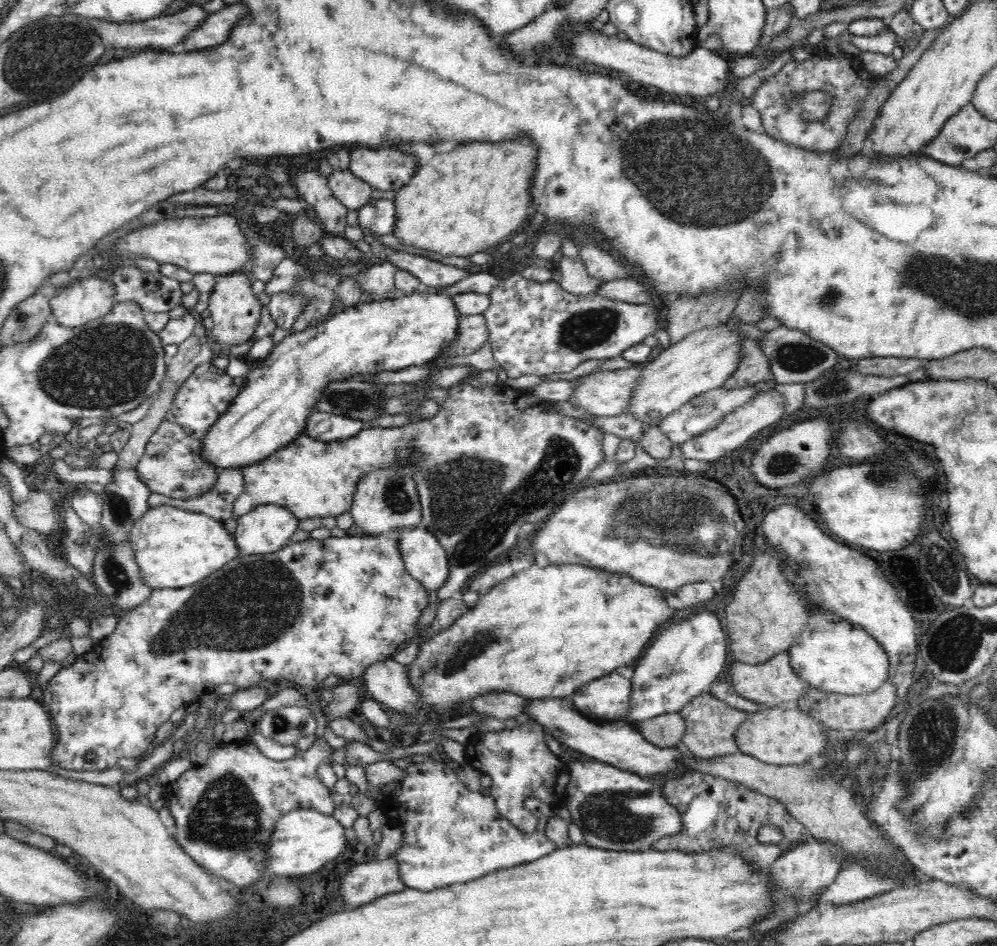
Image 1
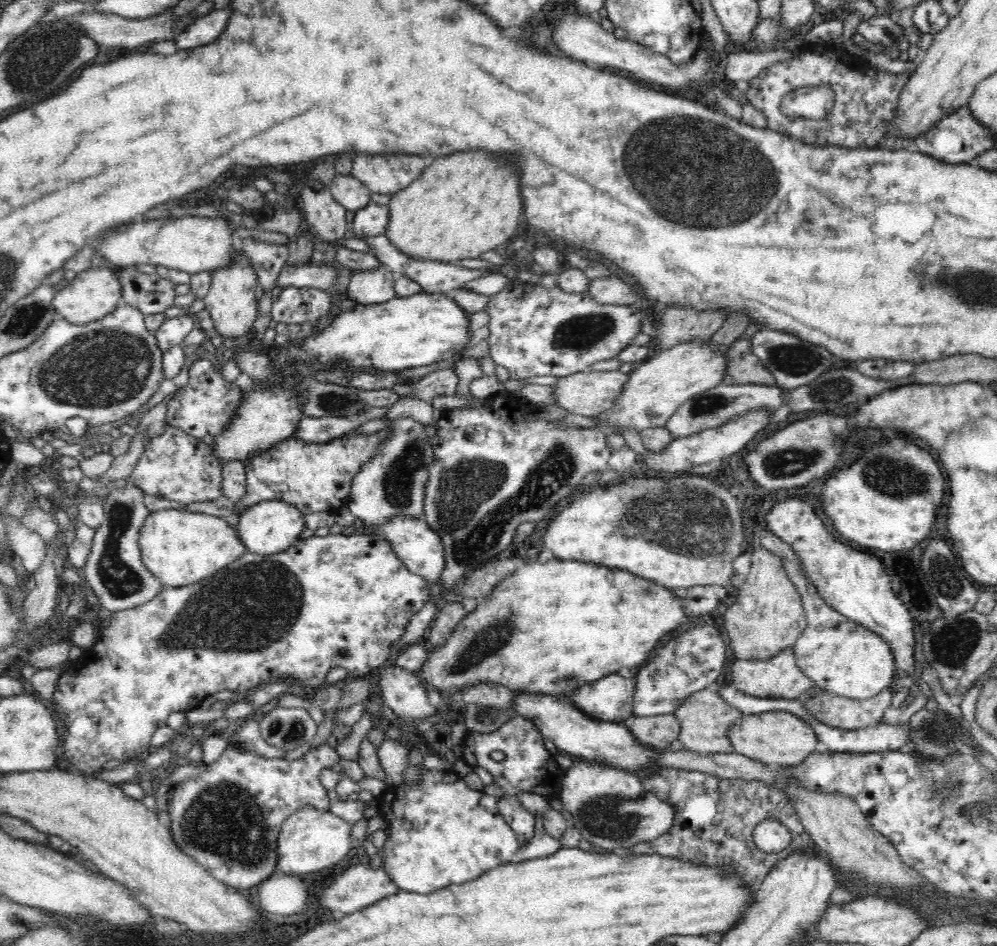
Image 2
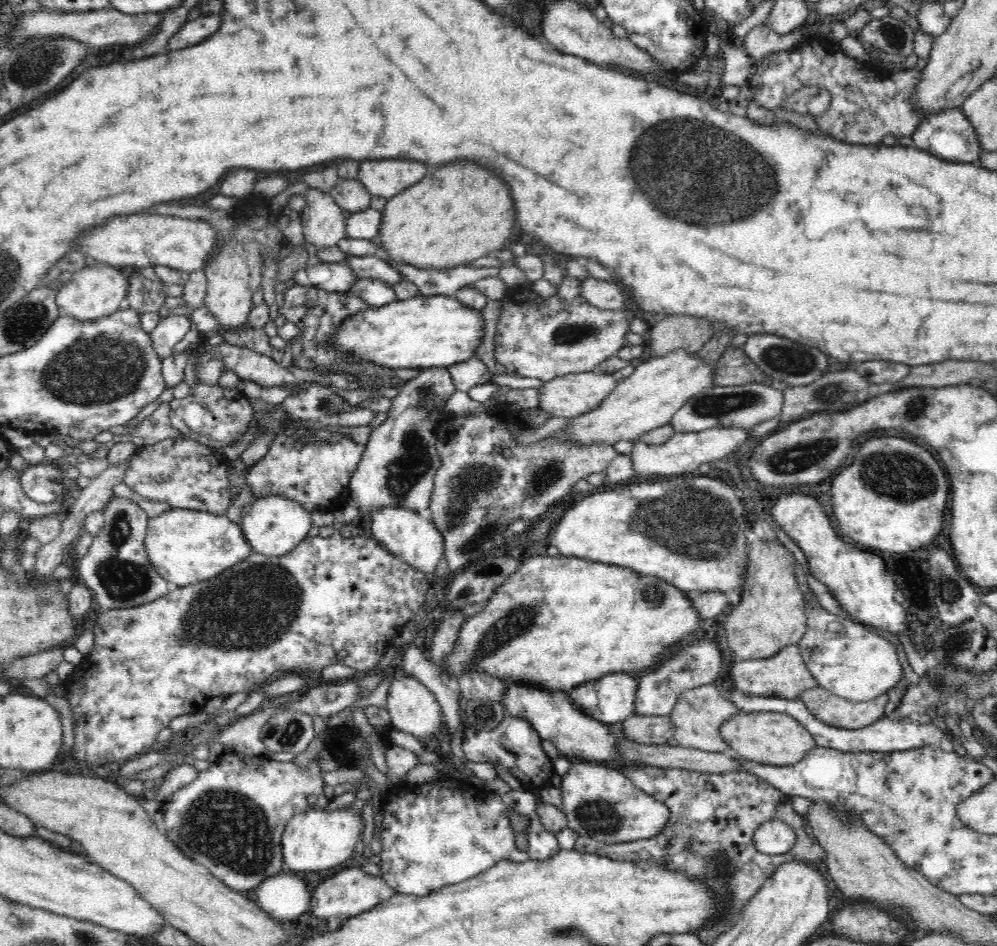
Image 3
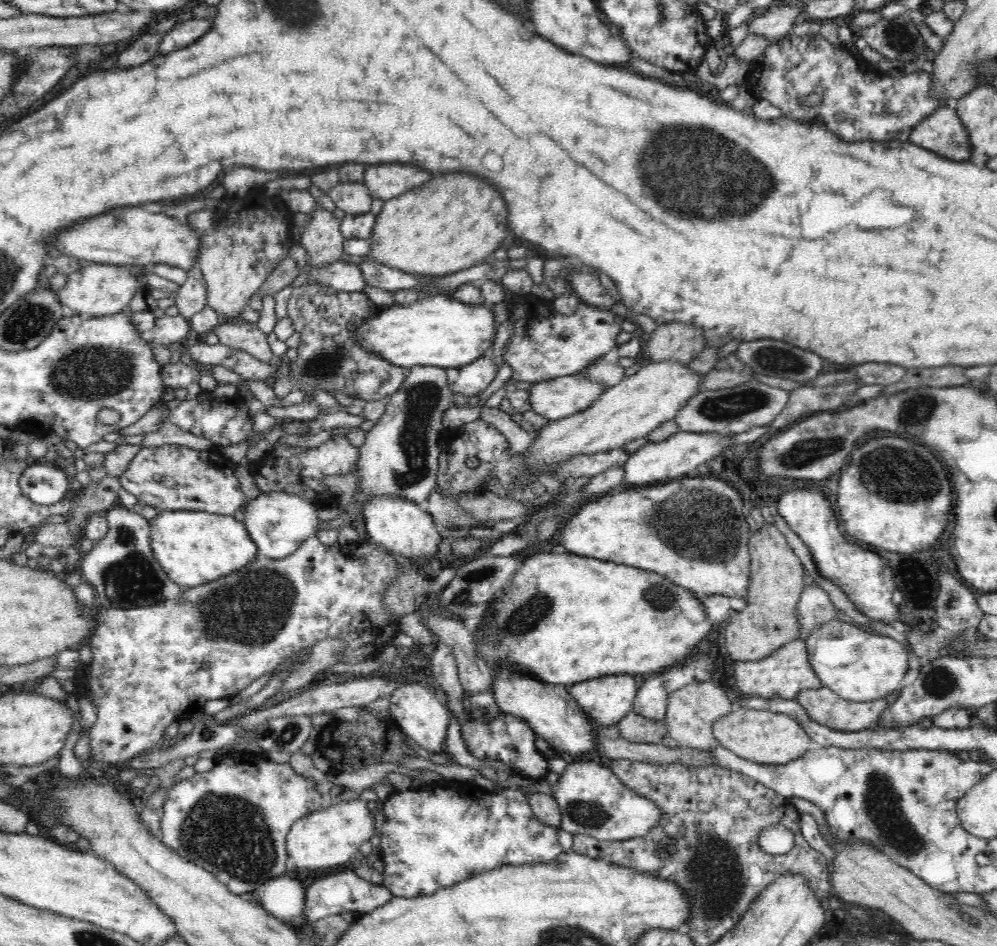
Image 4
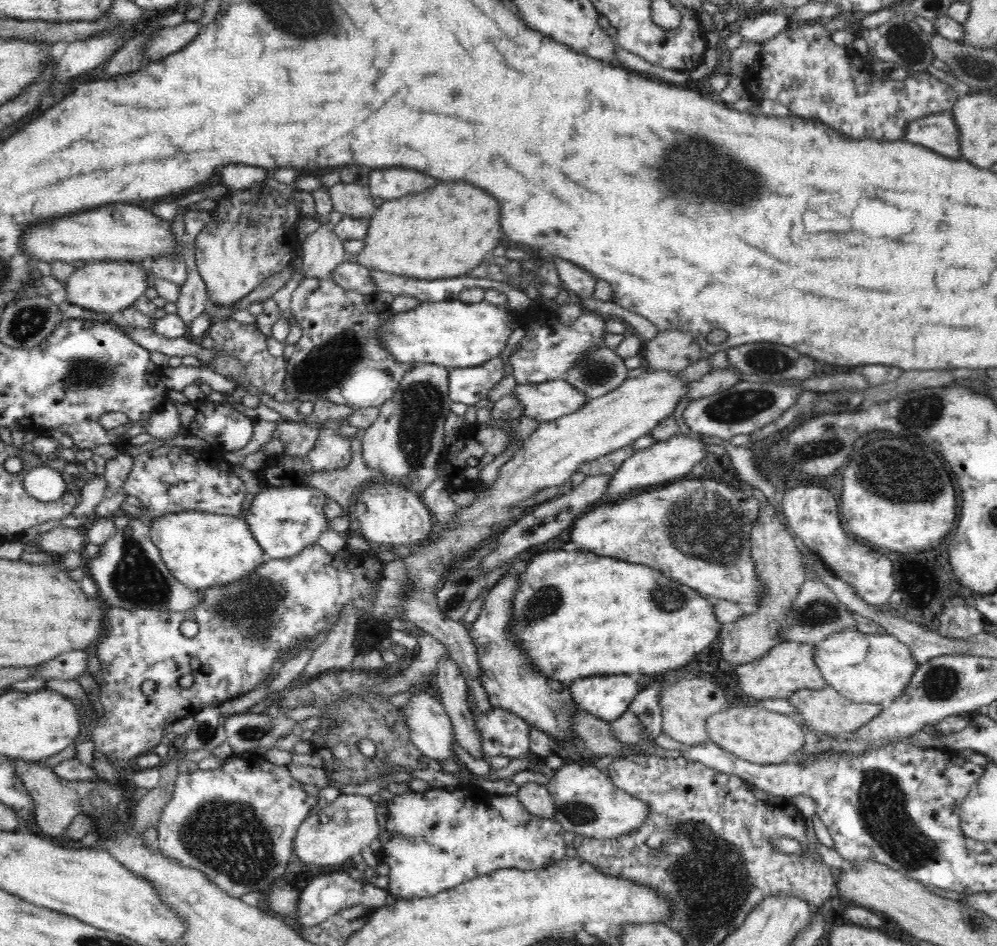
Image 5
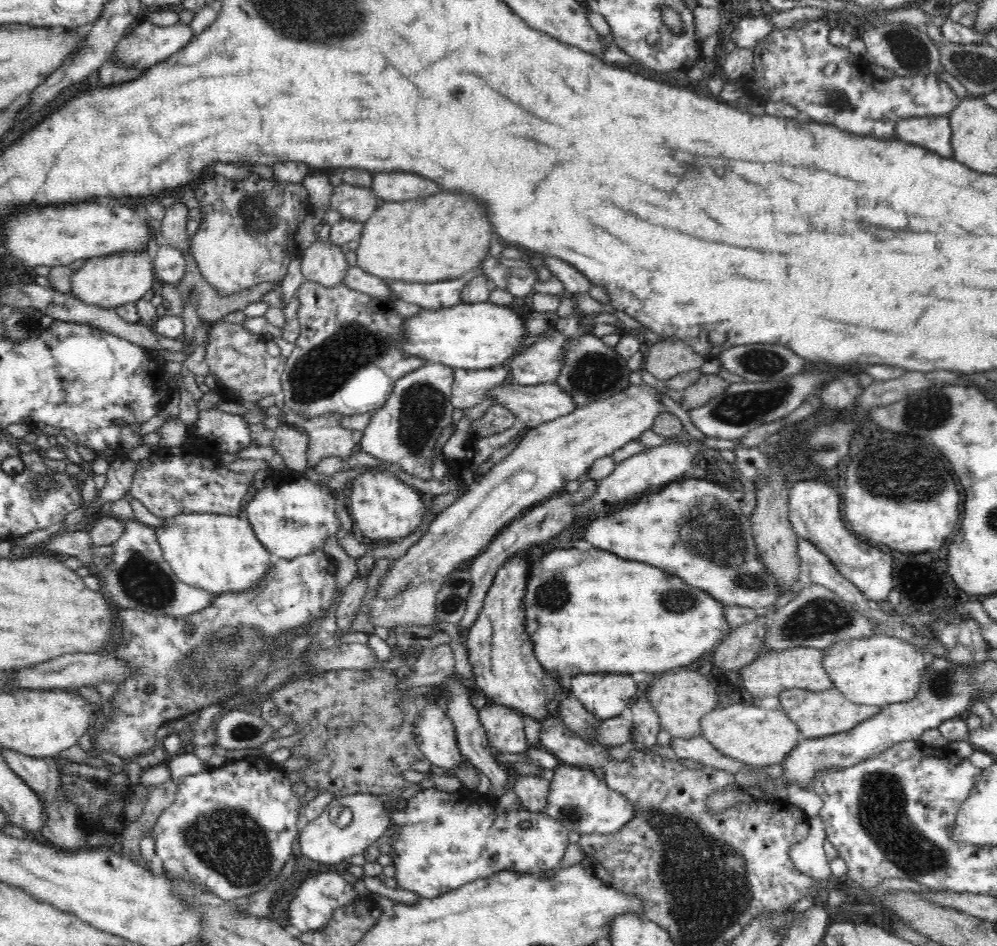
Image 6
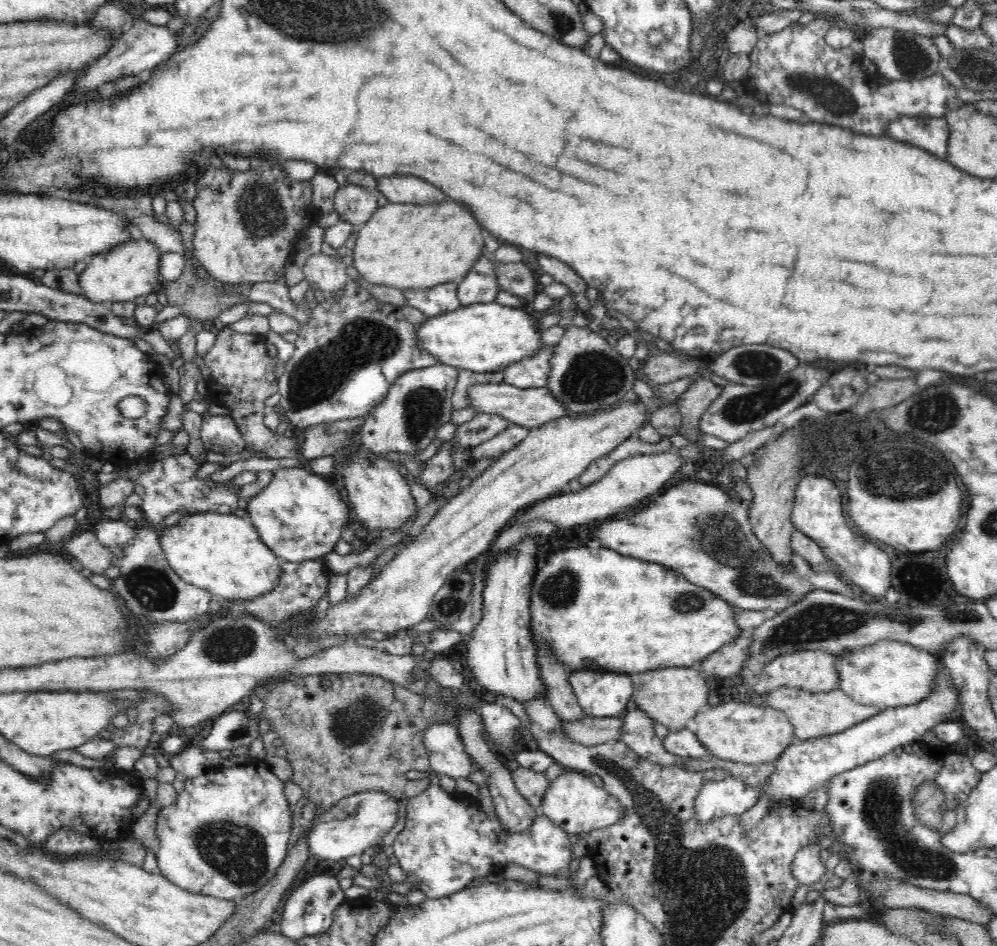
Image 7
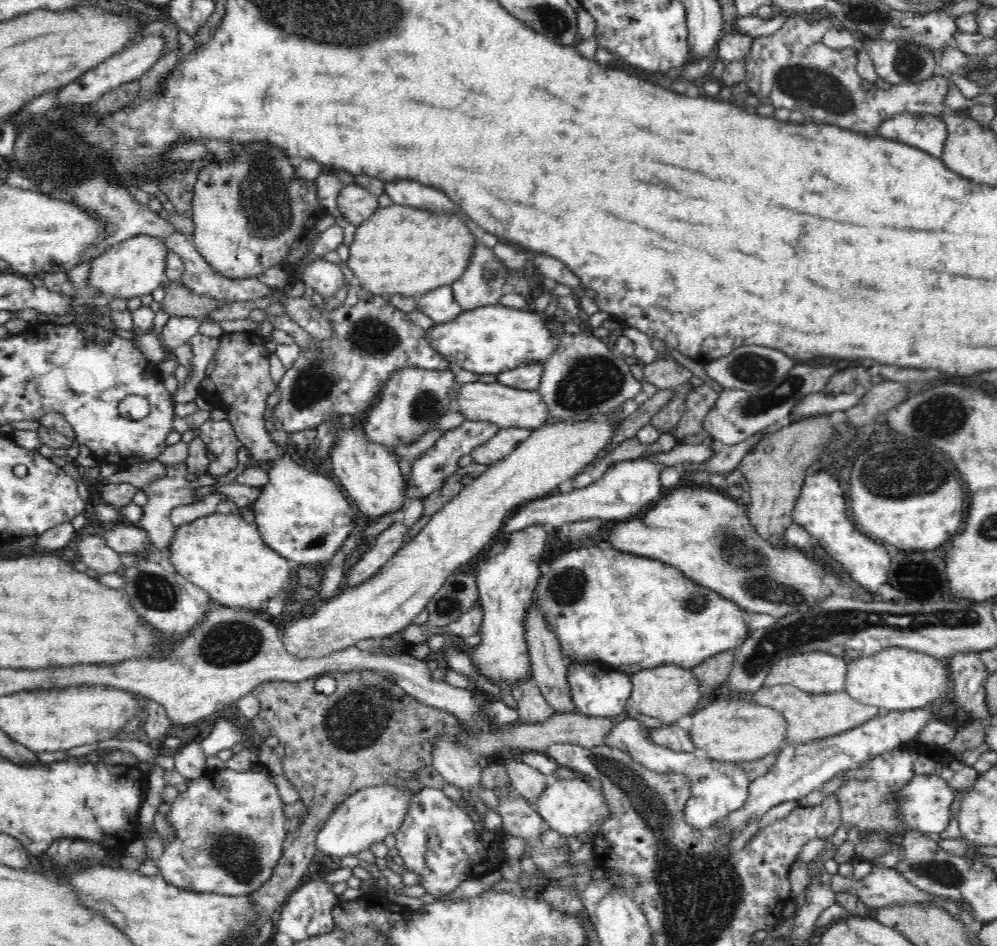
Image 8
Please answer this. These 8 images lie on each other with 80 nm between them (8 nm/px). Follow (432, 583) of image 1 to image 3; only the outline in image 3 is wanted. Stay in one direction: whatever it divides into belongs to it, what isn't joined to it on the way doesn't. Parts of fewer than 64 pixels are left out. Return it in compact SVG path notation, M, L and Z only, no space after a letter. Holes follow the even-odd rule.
M382 507L371 514L372 538L382 543L382 546L394 556L402 559L418 572L423 572L431 578L443 565L443 535L437 530L431 519L422 517L410 508Z

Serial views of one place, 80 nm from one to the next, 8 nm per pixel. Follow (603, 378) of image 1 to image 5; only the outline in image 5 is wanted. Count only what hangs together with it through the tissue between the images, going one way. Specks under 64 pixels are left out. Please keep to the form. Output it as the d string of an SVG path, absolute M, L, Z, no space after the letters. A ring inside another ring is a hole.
M562 377L556 380L547 381L539 384L517 385L512 390L512 395L518 397L520 405L524 407L523 416L534 419L534 421L549 422L558 418L573 414L580 410L584 404L587 404L586 395L580 391L576 391L576 387L568 384Z

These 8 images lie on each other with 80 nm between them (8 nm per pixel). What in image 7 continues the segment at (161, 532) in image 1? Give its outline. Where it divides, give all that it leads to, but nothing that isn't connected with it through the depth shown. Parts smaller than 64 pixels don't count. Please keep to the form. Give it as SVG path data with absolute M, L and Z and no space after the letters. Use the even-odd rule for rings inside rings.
M197 513L185 515L180 523L168 528L160 537L161 547L169 565L182 580L207 590L224 600L254 600L276 588L282 574L282 560L262 542L249 518L239 518L234 513Z

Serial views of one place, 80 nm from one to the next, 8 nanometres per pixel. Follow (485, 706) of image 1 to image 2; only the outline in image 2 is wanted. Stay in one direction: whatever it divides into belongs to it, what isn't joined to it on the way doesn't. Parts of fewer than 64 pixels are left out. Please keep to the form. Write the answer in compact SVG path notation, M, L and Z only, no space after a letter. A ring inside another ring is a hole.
M478 682L463 690L463 700L467 704L511 709L513 692L506 686L496 685L494 682Z

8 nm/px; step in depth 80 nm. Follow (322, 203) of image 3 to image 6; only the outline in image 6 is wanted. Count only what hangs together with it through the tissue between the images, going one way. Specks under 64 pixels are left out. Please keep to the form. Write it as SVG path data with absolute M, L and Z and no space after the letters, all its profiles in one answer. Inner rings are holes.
M325 233L302 253L301 271L307 280L326 288L344 283L348 270L346 256L340 246L333 244Z

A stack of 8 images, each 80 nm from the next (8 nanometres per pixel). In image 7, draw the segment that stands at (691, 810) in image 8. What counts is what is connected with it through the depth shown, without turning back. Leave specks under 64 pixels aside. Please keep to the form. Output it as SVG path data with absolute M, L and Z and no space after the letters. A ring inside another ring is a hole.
M636 708L623 719L619 740L644 760L662 766L682 766L688 757L679 757L666 750L662 740L656 737L654 721L643 710ZM726 775L723 779L708 779L694 801L694 818L700 822L712 822L716 818L750 810L760 798L758 786L748 786L740 778Z

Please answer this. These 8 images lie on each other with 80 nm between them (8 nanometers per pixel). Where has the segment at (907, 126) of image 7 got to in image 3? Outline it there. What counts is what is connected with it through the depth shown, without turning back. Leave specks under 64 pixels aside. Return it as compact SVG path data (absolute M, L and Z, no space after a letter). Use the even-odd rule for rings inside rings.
M961 107L944 109L924 118L912 134L913 146L932 153L935 157L954 163L972 163L980 158L981 146L970 121L963 115Z

